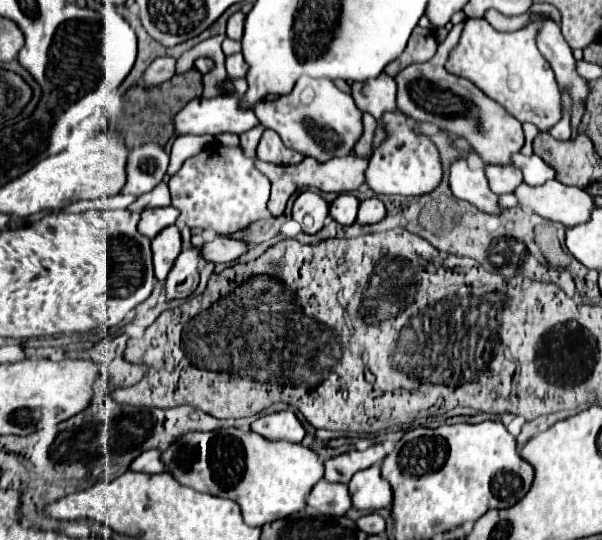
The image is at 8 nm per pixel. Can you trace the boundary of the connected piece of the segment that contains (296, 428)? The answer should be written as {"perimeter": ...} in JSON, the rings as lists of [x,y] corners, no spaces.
{"perimeter":[[[291,410],[275,412],[257,418],[251,424],[251,430],[271,438],[271,440],[289,440],[289,442],[301,442],[305,436],[305,428],[297,420],[297,416]]]}

